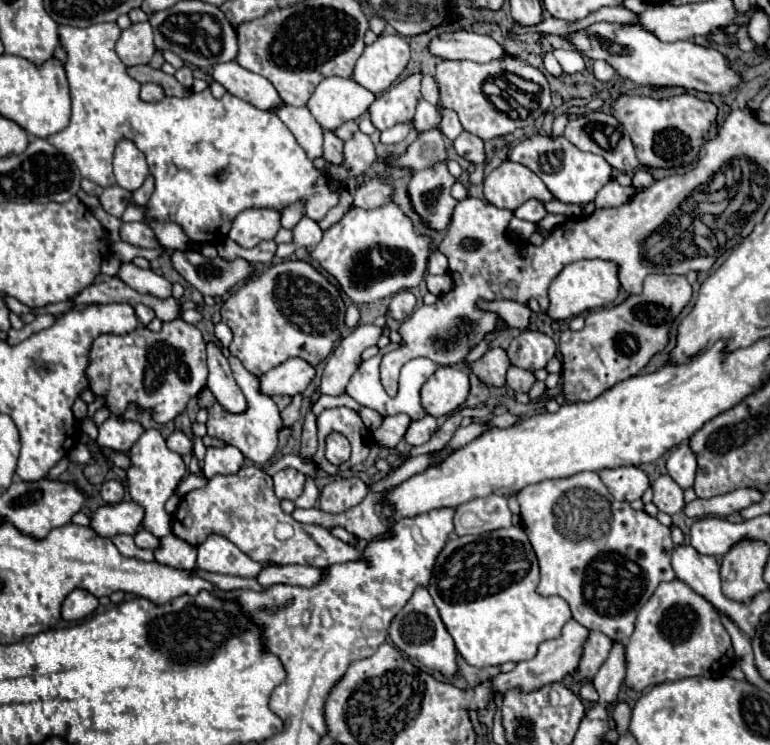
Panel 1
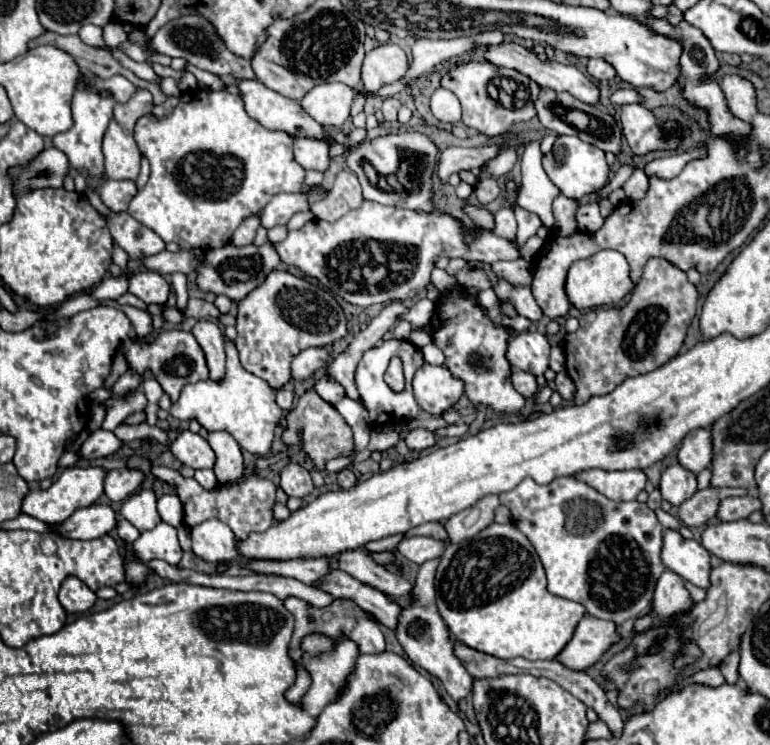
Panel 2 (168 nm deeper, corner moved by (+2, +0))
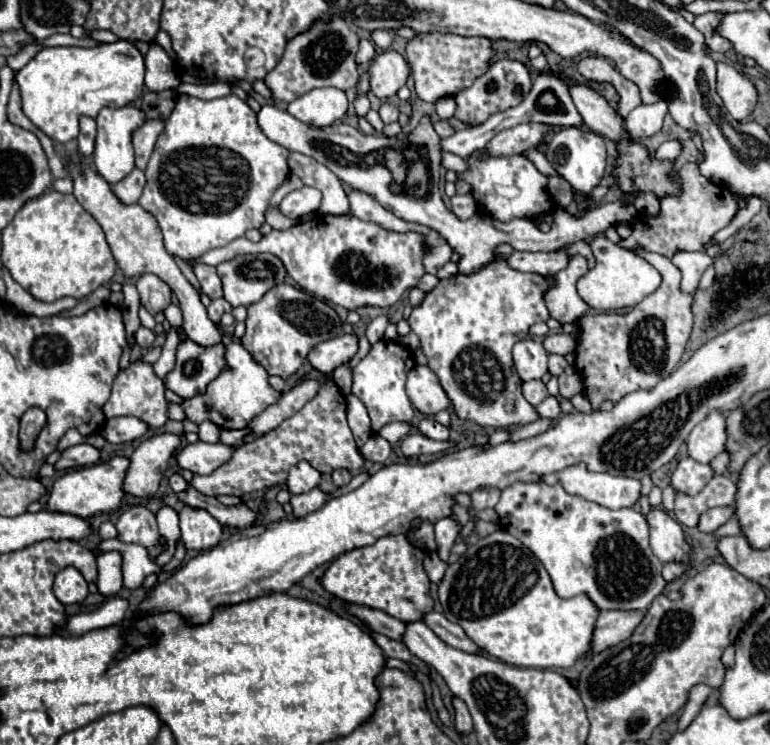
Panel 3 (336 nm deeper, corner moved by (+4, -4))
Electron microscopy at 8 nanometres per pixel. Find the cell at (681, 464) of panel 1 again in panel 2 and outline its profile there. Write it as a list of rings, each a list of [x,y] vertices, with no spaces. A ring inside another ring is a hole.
[[[710,429],[690,431],[682,441],[682,447],[678,451],[678,461],[684,467],[690,467],[690,471],[694,471],[694,473],[700,473],[702,469],[706,469],[712,461],[712,433],[710,433]]]

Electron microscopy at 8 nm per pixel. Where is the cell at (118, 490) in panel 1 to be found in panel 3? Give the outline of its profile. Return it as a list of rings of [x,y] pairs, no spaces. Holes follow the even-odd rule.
[[[158,433],[140,447],[130,457],[130,467],[122,483],[124,493],[136,497],[152,497],[158,491],[162,473],[168,467],[172,453],[180,447],[180,437],[170,433]]]

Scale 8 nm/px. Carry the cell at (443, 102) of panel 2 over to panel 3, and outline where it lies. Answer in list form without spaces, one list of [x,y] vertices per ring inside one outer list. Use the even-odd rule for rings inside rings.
[[[442,97],[436,101],[436,113],[440,119],[450,119],[454,115],[454,109],[456,109],[456,103],[452,97]]]

